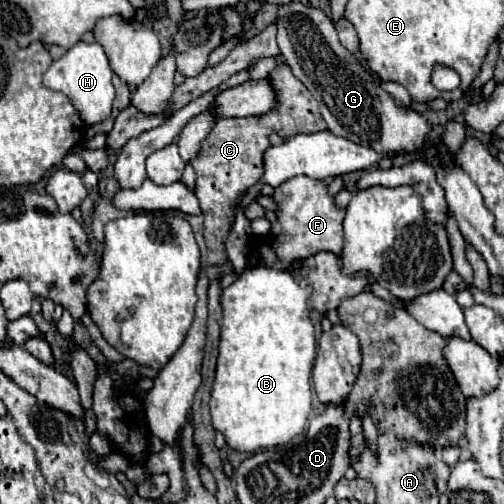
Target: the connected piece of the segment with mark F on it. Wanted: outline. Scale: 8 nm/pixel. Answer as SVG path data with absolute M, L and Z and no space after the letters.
M292 177L282 183L282 187L276 187L274 201L280 207L278 221L272 225L272 235L276 241L268 241L268 245L262 245L258 253L248 259L248 263L262 261L266 267L290 269L294 259L308 259L318 251L332 251L336 255L342 253L344 209L336 207L334 199L328 197L326 185L322 181L310 177Z

